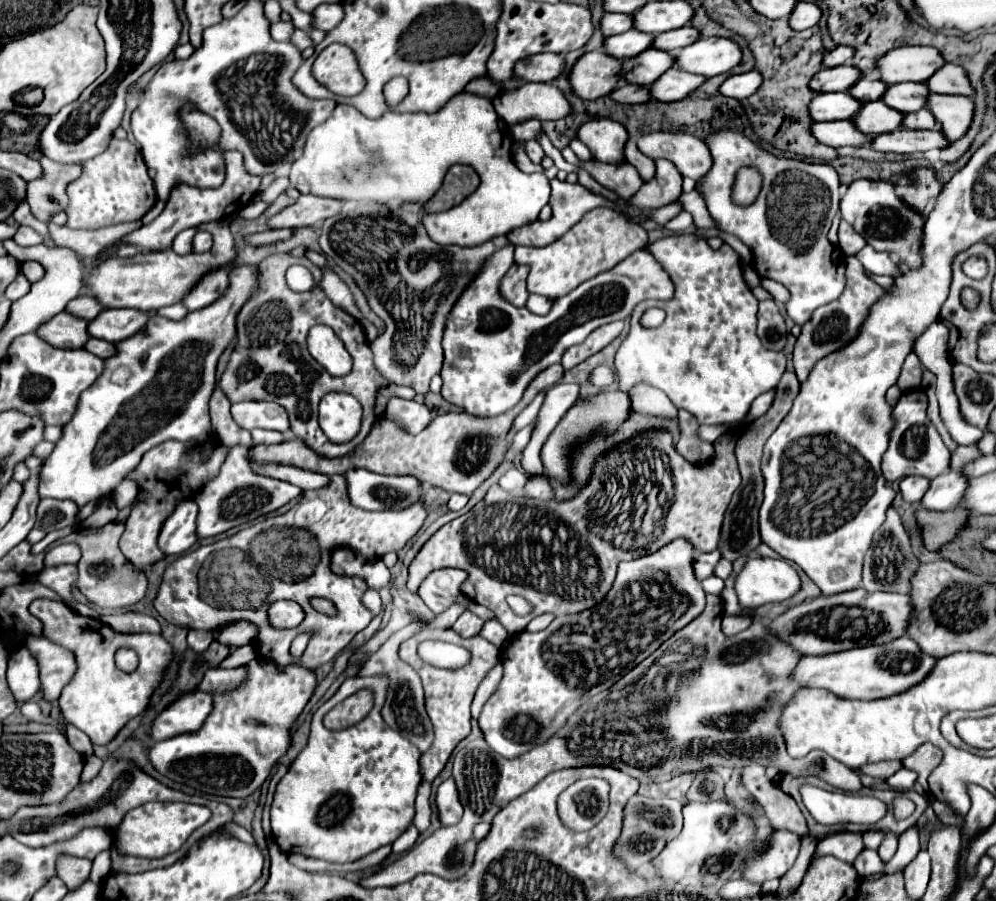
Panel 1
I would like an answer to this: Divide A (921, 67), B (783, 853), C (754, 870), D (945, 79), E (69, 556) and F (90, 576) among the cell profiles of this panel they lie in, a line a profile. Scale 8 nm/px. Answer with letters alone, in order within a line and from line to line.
A
B C
D
E
F

